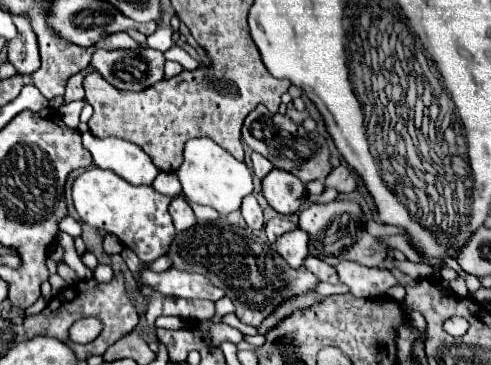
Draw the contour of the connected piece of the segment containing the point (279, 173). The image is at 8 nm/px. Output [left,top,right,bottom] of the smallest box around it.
[262,170,306,214]

